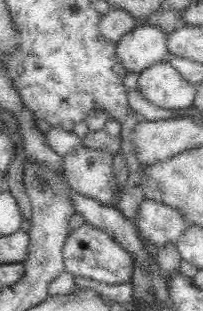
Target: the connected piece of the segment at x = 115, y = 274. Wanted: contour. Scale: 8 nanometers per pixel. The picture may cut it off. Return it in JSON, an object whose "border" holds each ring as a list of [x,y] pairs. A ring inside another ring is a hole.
{"border":[[[87,222],[68,233],[62,254],[65,270],[75,277],[90,277],[93,281],[109,285],[131,281],[134,269],[132,255],[104,231]]]}

